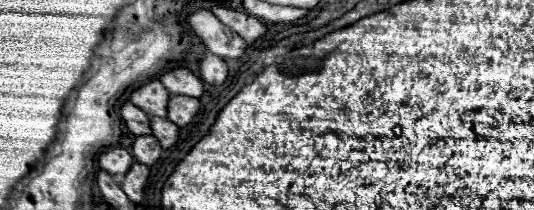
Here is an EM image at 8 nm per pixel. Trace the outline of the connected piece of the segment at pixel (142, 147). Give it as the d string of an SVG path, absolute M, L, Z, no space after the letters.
M144 134L144 136L136 138L132 150L134 150L134 158L146 166L154 164L162 154L162 146L160 146L160 142L156 142L156 136L152 136L152 134Z

